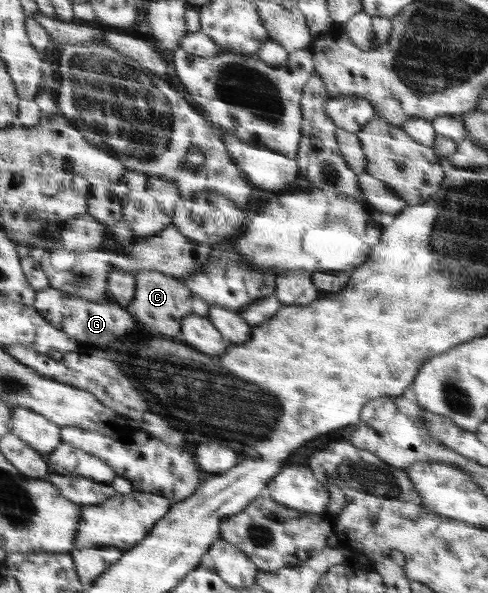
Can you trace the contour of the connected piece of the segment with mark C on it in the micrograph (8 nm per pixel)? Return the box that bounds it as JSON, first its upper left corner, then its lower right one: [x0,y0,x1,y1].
[124,271,209,338]

